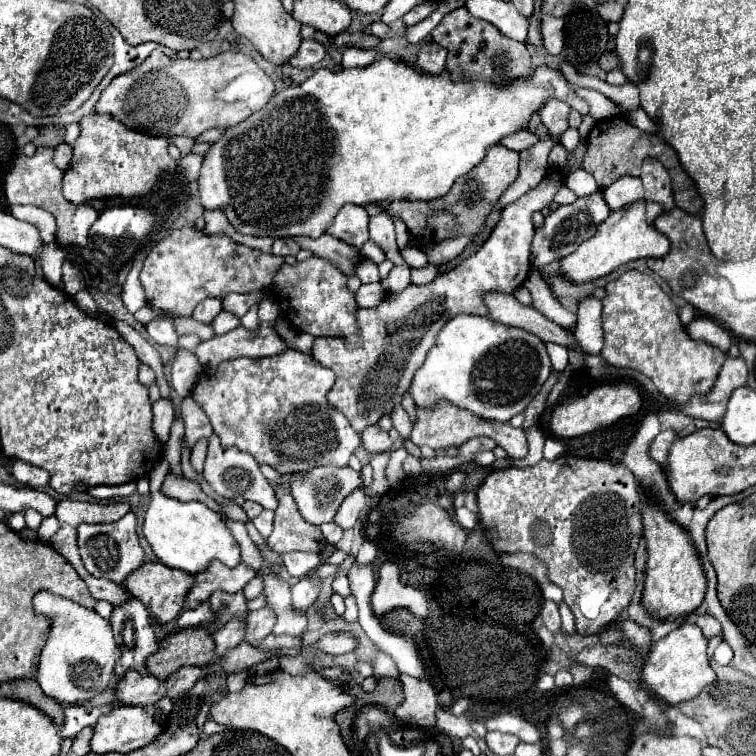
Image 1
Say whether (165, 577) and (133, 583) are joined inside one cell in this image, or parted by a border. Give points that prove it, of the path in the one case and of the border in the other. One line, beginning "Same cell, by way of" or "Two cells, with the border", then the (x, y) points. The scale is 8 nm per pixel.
Same cell, by way of (147, 576)

